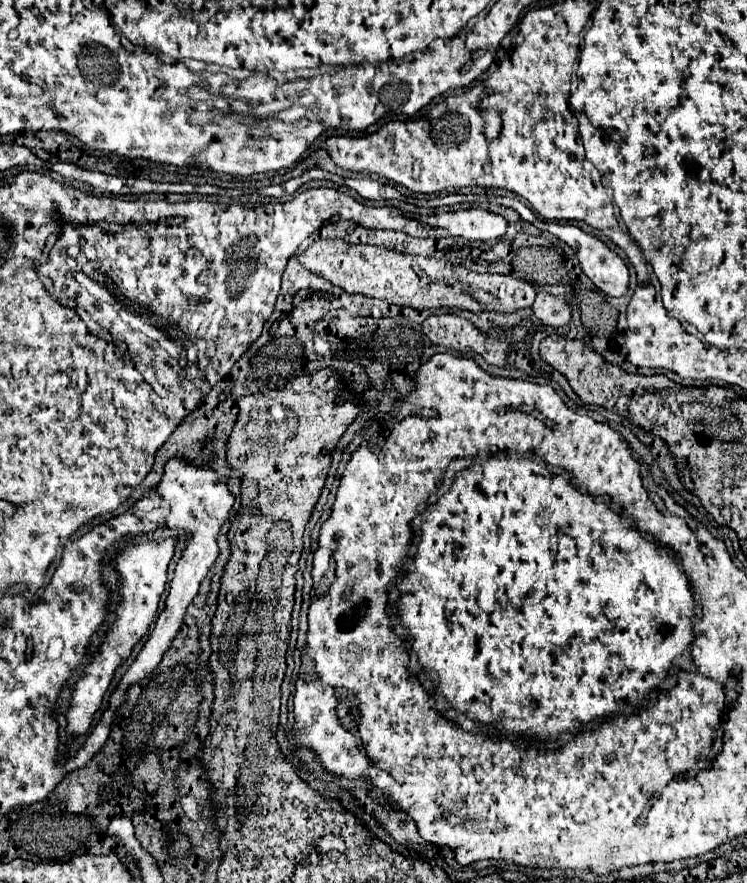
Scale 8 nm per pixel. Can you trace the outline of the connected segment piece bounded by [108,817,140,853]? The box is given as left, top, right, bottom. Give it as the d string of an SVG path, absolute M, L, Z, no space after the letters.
M112 817L110 827L108 827L108 835L122 839L124 847L132 853L134 853L134 849L140 849L140 843L132 833L132 821L128 817Z

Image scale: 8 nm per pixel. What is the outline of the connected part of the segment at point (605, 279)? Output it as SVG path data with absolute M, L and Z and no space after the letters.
M494 197L492 201L500 203L500 205L504 205L504 207L512 207L514 211L520 213L520 217L522 217L524 221L536 225L536 227L542 229L542 231L548 231L548 233L556 235L560 241L564 241L566 245L570 245L570 247L574 249L580 265L582 265L582 271L588 275L588 279L590 279L602 293L606 293L606 295L610 295L610 297L622 297L622 295L626 293L626 289L628 289L628 267L626 267L626 263L624 263L614 251L610 251L598 237L584 233L584 231L578 229L576 225L562 225L562 223L542 221L542 219L538 219L522 201L518 201L518 199L514 199L514 197Z

